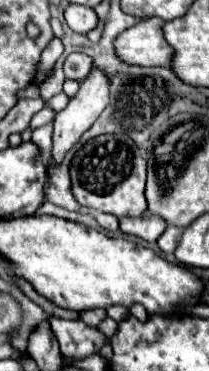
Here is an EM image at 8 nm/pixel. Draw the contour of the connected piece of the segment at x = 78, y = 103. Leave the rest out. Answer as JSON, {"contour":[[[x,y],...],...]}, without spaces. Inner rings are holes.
{"contour":[[[92,68],[90,74],[80,82],[80,90],[78,94],[70,100],[70,104],[56,114],[54,120],[54,148],[52,154],[56,158],[56,162],[60,162],[64,158],[64,154],[80,140],[80,136],[94,124],[94,120],[102,114],[102,110],[110,104],[110,80],[108,74],[102,72],[100,68]]]}

